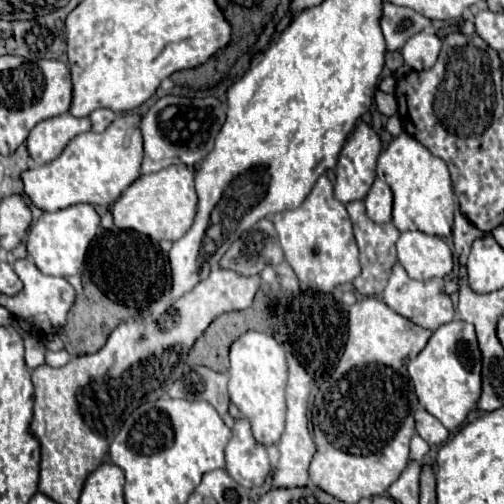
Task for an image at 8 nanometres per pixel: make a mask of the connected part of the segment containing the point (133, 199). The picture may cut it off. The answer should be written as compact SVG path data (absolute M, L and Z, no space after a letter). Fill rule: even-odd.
M170 165L158 173L142 175L112 205L114 225L148 235L151 241L178 241L194 223L198 195L194 189L194 173L186 165Z

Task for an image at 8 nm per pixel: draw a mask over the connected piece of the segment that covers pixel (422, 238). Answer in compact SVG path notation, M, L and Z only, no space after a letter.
M406 231L400 235L396 249L400 265L414 279L446 277L454 269L452 251L440 237L422 231Z

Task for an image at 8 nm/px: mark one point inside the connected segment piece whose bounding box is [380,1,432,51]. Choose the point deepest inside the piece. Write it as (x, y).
(398, 23)

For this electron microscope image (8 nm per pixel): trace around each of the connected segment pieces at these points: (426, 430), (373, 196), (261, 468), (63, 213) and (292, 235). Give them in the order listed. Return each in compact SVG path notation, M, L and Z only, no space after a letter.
M418 409L414 417L416 417L416 433L428 445L442 445L448 441L448 429L426 409Z
M380 179L374 181L364 203L366 203L366 213L374 223L392 221L392 191L384 181Z
M238 419L232 427L232 439L226 445L226 471L248 489L262 487L270 475L268 453L264 445L254 441L246 419Z
M80 203L54 213L42 213L38 223L30 229L28 235L28 255L34 259L36 267L44 275L70 277L80 273L90 241L96 237L100 227L100 215L92 205Z
M322 175L300 207L276 213L272 221L278 231L286 261L290 263L294 273L312 291L320 293L330 293L336 285L350 283L360 273L358 247L352 235L350 217L346 213L346 207L334 199L332 191L334 189L330 179Z

